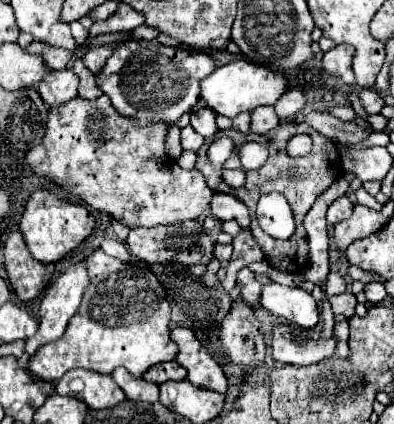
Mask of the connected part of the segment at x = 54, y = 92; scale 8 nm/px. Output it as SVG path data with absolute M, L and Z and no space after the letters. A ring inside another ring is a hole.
M63 69L49 73L37 85L37 91L49 107L59 107L77 95L77 83L79 83L77 75L71 69Z

